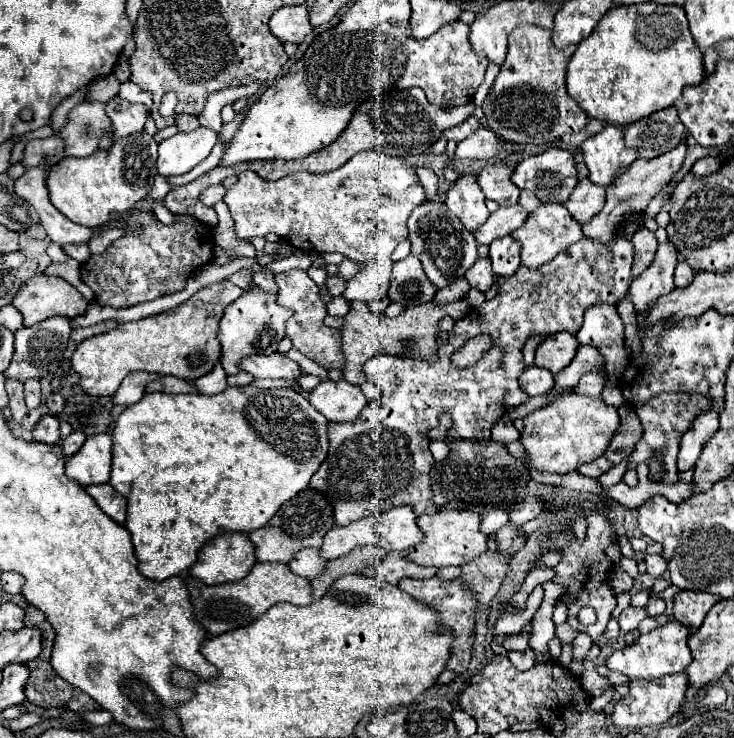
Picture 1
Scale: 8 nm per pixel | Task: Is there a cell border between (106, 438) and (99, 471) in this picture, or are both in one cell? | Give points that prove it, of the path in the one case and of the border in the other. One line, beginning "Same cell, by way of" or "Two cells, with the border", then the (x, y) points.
Same cell, by way of (103, 459)

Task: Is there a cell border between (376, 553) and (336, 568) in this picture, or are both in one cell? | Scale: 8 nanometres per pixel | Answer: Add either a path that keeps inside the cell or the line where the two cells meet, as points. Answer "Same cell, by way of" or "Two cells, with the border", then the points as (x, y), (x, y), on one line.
Same cell, by way of (356, 558)

